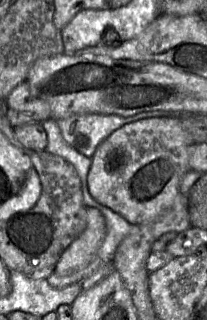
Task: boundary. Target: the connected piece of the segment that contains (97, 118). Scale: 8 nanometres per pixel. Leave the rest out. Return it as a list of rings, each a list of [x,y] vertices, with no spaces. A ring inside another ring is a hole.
[[[77,114],[56,120],[64,140],[89,157],[112,132],[133,121],[133,117],[105,114]]]

